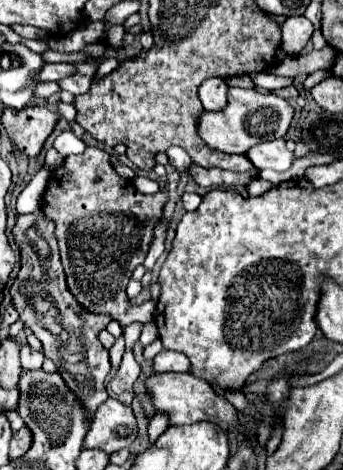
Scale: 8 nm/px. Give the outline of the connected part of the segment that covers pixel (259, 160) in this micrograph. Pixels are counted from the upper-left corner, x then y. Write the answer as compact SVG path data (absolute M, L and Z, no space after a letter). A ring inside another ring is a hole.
M285 140L261 142L261 146L253 146L253 150L249 150L247 156L255 164L257 170L271 168L277 172L285 172L295 162L295 154L291 150L287 150Z

